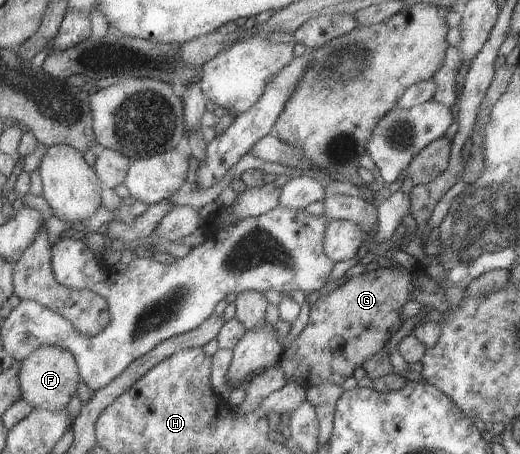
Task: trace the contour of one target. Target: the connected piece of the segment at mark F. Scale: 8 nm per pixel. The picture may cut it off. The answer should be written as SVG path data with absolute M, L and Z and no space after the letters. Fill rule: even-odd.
M38 346L32 354L28 354L19 362L18 384L20 396L33 409L56 412L68 404L68 400L76 394L76 386L80 376L75 358L67 350L55 346Z

